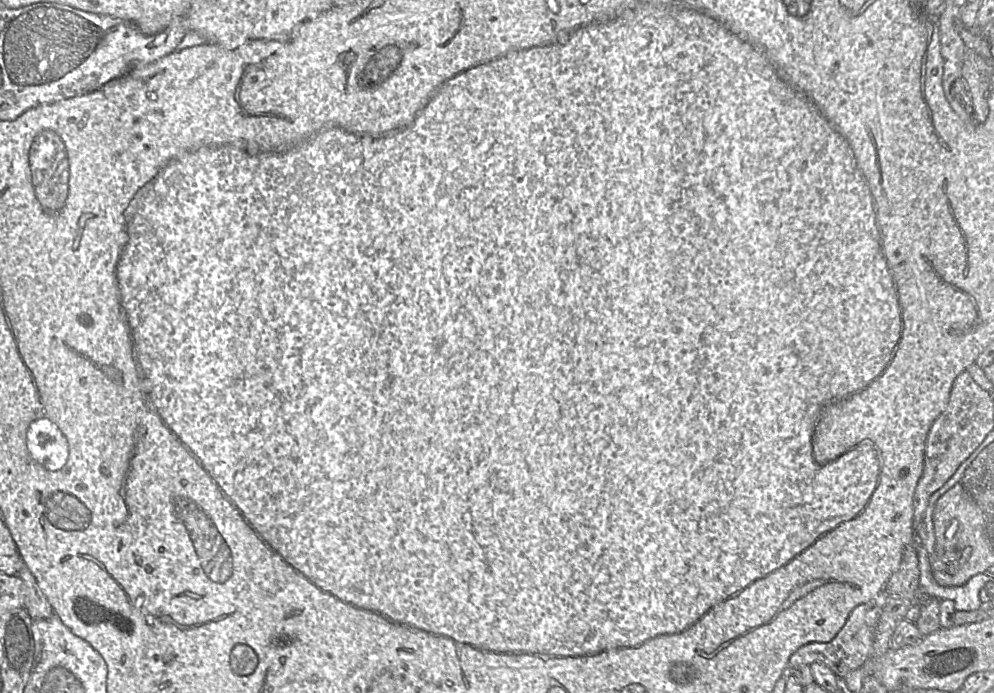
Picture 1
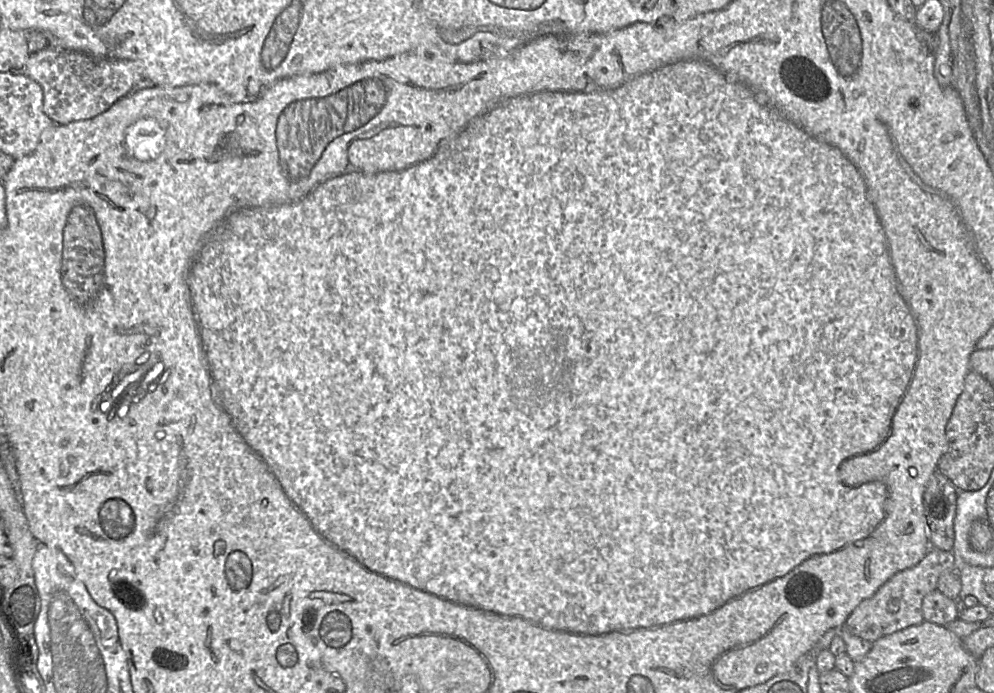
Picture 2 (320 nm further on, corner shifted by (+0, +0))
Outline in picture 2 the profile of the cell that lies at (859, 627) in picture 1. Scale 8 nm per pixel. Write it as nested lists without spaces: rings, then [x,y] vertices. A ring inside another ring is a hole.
[[[930,548],[917,565],[896,573],[872,597],[862,601],[845,621],[845,631],[873,643],[885,635],[922,623],[923,598],[936,589],[942,572],[954,566],[952,550]]]

